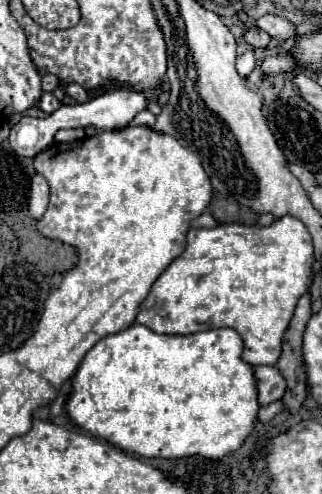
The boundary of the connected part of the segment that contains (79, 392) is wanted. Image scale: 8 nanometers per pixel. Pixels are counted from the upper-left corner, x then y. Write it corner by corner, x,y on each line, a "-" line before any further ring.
134,322
130,328
118,332
118,334
110,334
106,338
102,338
82,360
80,368
76,370
74,378
72,378
72,392
66,400
66,412
70,416
70,420
84,432
92,434
94,438
106,440
110,444
114,444
116,448
124,450
124,452
132,452
138,456
146,456
146,458
188,458
188,456
204,456
204,458
224,458
226,454
238,450
242,446
242,442
246,440
246,436
252,432
260,404
258,404
258,392
256,392
256,380
254,380
254,372
252,366
246,364
242,358
242,338
236,330
232,328
218,328
218,330
206,330
206,332
196,332
196,334
188,334
188,336
168,336
168,334
156,334
154,330

